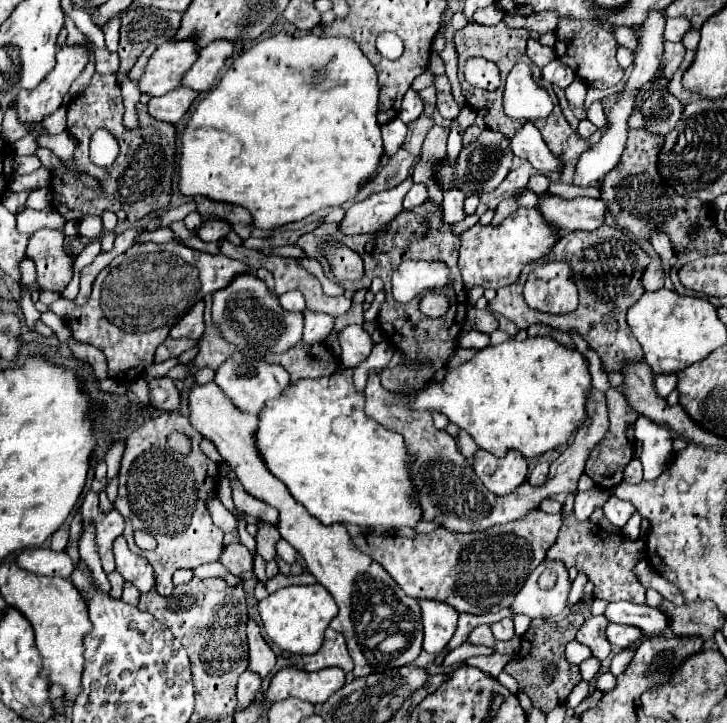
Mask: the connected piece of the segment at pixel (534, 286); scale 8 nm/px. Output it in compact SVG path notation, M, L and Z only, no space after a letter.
M549 262L527 274L523 296L529 308L547 314L569 314L577 308L577 286L567 262Z

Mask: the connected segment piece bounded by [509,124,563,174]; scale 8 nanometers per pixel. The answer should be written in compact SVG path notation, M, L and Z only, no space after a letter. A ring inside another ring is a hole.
M525 124L509 142L515 156L531 162L533 168L539 170L541 174L547 172L561 174L563 162L547 148L547 144L541 138L541 132L533 124Z

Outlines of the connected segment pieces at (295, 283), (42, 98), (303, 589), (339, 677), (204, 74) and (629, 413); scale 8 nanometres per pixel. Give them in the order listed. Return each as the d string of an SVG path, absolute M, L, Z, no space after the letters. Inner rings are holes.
M223 240L223 242L219 244L219 250L221 250L225 256L239 258L239 260L243 260L245 264L251 264L253 270L259 270L259 268L269 270L269 272L273 274L273 278L275 278L275 292L277 292L277 294L285 294L285 292L289 292L289 290L299 290L299 292L305 296L309 310L313 310L313 312L323 312L323 314L331 314L331 316L337 318L337 316L345 314L345 312L349 310L349 306L351 306L351 300L347 300L345 296L337 296L337 298L325 296L325 292L321 290L319 280L317 280L313 274L309 274L295 258L281 258L281 256L273 256L273 254L263 254L263 252L259 252L259 250L247 250L247 248L235 246L235 244L227 242L227 240Z
M63 46L57 52L55 68L43 78L39 88L33 92L19 92L15 108L21 124L31 126L41 122L61 106L61 100L69 92L71 82L85 68L87 54L89 50L85 46Z
M313 584L281 588L261 600L257 604L257 610L263 622L263 630L281 650L291 654L311 654L319 650L319 644L323 642L323 632L329 626L329 620L337 614L337 604L321 584Z
M289 666L273 676L271 686L267 690L267 698L271 702L277 702L287 696L295 696L317 706L323 704L333 692L343 688L343 684L345 672L341 668L323 668L317 672L305 672Z
M215 40L209 46L201 48L199 58L191 66L191 70L187 70L187 74L183 76L181 86L201 94L207 92L231 54L233 54L233 44L227 44L225 40Z
M609 388L605 392L605 398L607 398L607 410L609 410L609 430L607 430L605 438L591 450L591 454L585 462L585 474L595 482L597 488L611 490L623 480L623 470L629 464L629 460L633 458L633 450L635 450L633 424L635 424L639 412L635 412L627 404L627 400L623 400L623 394L619 390Z

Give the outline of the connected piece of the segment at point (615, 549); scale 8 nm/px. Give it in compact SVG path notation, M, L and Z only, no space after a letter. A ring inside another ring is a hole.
M575 514L563 518L559 536L555 544L549 548L545 560L561 562L569 568L575 568L579 572L585 572L587 578L595 584L595 598L615 602L615 600L627 600L633 604L647 604L645 600L645 588L639 584L635 576L635 566L645 558L645 540L629 540L621 534L611 534L605 530L599 530L599 526L591 520L579 522Z

